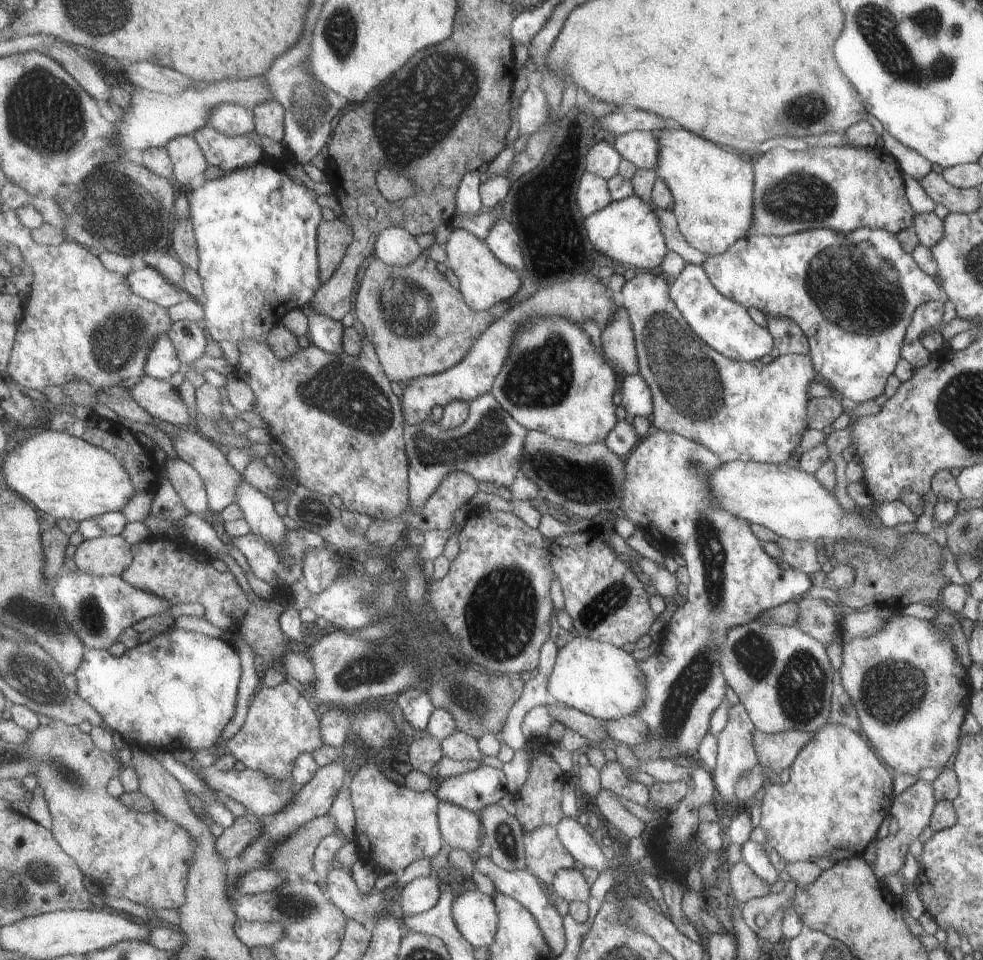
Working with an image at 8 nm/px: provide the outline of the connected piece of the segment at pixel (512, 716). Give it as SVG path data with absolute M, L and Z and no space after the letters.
M535 676L533 680L527 680L525 686L523 686L523 694L521 698L515 702L515 706L511 704L511 712L509 712L509 718L499 734L499 744L505 744L509 746L513 752L525 748L525 734L521 730L521 724L527 716L527 712L531 712L533 708L537 706L549 706L549 704L555 704L555 700L551 700L549 692L547 692L547 684L539 684L537 682L539 676Z

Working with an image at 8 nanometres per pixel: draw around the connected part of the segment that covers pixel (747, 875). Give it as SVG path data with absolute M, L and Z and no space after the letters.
M745 862L731 864L727 878L731 886L731 900L737 904L745 904L753 898L765 898L769 894L769 884L753 874Z

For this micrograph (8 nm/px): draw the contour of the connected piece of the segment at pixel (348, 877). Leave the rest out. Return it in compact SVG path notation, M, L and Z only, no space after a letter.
M423 858L423 860L413 862L413 864L401 874L401 878L397 880L397 884L393 886L395 898L391 900L391 898L389 898L389 890L379 890L379 888L375 888L375 890L371 890L369 894L363 894L361 888L359 888L359 884L357 884L355 878L353 878L353 872L333 870L333 868L331 868L331 872L329 872L329 876L327 876L327 894L329 894L329 900L345 912L345 916L351 920L351 924L355 922L355 924L363 924L363 926L373 926L373 928L375 928L375 924L379 922L379 918L381 918L383 914L391 912L391 910L393 910L395 918L397 918L399 922L403 922L403 920L405 920L405 912L403 912L401 900L403 900L405 888L407 888L411 882L415 882L417 878L429 878L429 876L431 876L431 870L433 870L431 858Z

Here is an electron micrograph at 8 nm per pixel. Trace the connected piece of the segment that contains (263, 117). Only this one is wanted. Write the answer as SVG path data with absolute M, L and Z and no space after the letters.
M279 100L259 104L253 108L255 122L257 122L257 136L267 136L271 140L277 140L283 144L285 140L285 126L287 126L287 110Z

